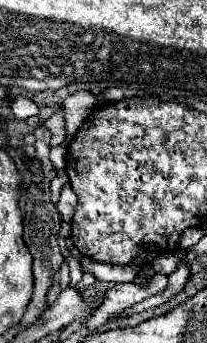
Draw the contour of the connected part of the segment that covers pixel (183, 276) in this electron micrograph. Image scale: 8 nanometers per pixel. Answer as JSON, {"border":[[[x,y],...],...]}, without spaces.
{"border":[[[181,262],[181,266],[169,276],[169,284],[167,284],[167,288],[165,288],[161,294],[155,294],[155,296],[151,296],[151,298],[145,298],[143,302],[139,302],[139,304],[135,304],[135,306],[123,310],[121,316],[117,316],[117,318],[125,318],[125,316],[131,316],[131,314],[137,314],[137,312],[143,312],[143,310],[149,310],[149,308],[155,308],[155,306],[161,306],[161,304],[173,300],[179,292],[183,292],[183,288],[185,288],[189,276],[191,276],[189,268]]]}

